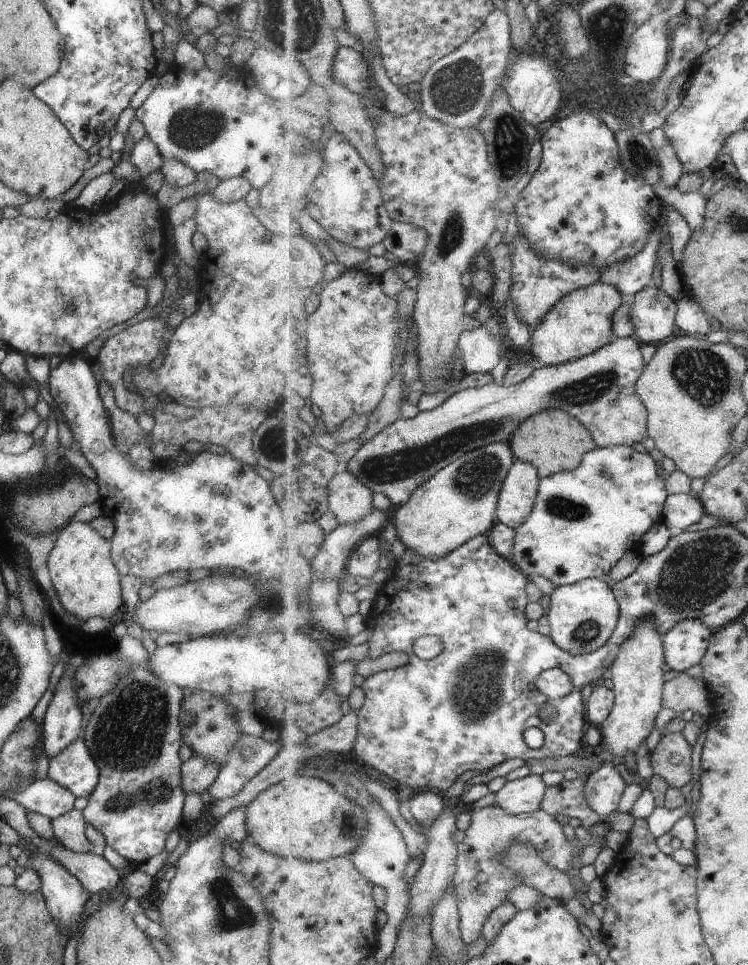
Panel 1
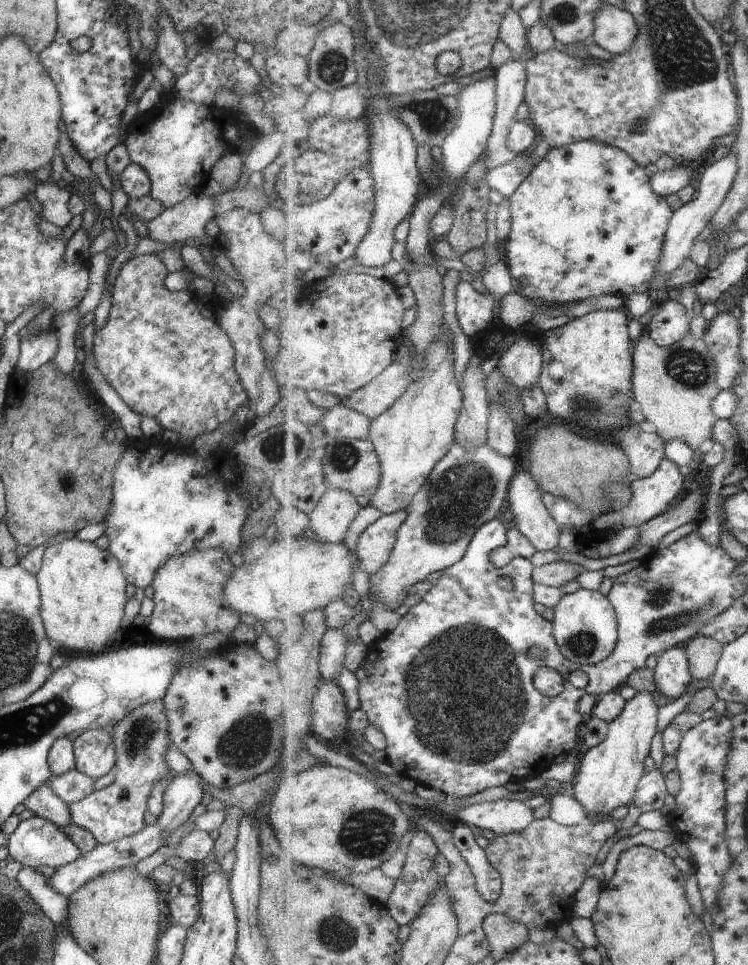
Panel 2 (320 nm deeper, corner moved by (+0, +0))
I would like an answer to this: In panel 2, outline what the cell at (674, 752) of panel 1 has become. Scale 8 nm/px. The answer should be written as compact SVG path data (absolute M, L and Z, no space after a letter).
M715 709L705 712L705 714L697 714L687 710L679 713L662 732L662 744L665 754L677 756L677 752L682 746L682 740L686 732L695 728L703 721L712 719L718 715Z

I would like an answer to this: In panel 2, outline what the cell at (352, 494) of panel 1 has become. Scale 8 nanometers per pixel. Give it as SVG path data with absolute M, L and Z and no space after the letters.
M330 488L310 515L310 530L323 541L343 543L362 507L352 492Z

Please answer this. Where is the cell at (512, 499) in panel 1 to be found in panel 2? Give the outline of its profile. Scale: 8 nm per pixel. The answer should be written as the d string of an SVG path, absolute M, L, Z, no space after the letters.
M526 469L519 471L510 484L508 492L509 511L514 515L516 527L535 545L537 550L555 550L560 545L562 530L550 509L543 502L544 492L538 481Z

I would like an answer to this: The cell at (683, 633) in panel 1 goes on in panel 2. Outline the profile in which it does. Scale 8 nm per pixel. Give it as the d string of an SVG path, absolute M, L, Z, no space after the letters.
M683 646L673 647L660 653L654 671L657 690L667 698L681 698L683 694L687 693L689 684L693 682L693 679L695 680L690 671L690 660L688 659L686 650Z

